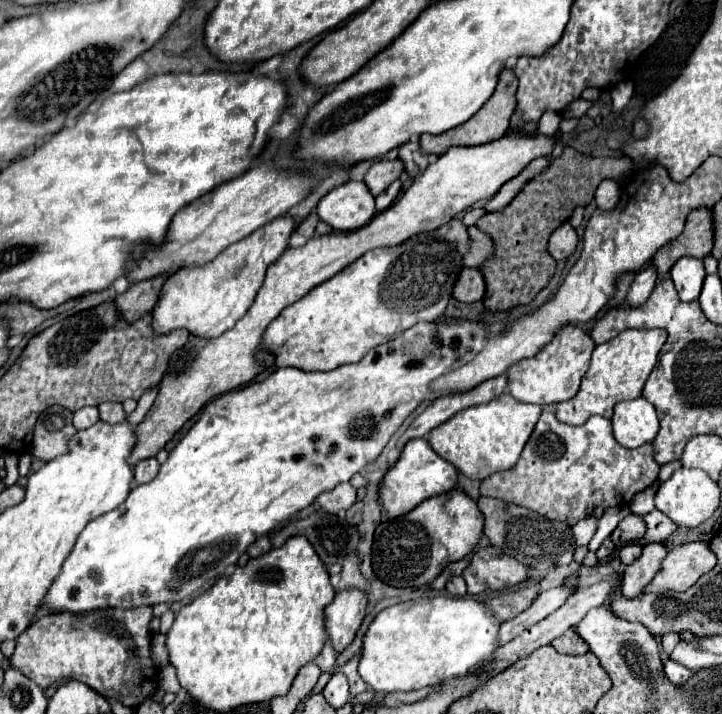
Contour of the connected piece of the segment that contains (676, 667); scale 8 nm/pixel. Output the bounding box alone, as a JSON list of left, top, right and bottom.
[664,660,692,684]

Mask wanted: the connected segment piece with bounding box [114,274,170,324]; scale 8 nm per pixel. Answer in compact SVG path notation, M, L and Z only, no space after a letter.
M162 274L152 280L132 284L124 294L118 294L114 300L118 314L124 316L124 320L128 320L128 324L132 324L138 318L142 318L146 312L152 312L152 308L156 306L156 300L158 300L158 292L168 276L170 274L166 274L166 276Z

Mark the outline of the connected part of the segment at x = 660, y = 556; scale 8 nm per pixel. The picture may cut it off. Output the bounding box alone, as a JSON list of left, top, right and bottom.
[622,542,668,598]

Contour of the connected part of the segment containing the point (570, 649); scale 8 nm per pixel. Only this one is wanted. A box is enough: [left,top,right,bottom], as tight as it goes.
[552,628,588,656]

